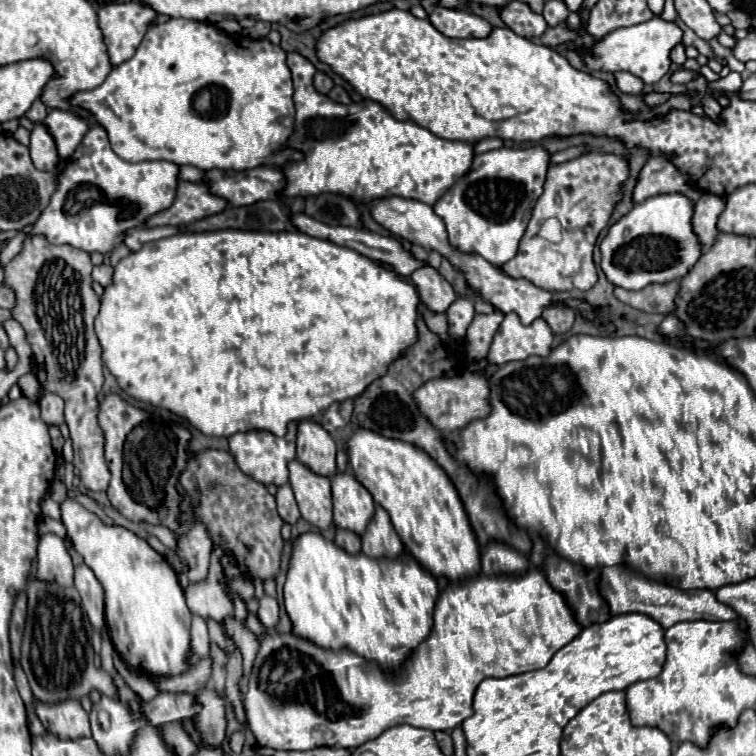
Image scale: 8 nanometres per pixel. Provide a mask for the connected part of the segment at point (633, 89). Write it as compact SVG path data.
M617 72L615 78L617 78L617 88L621 92L625 92L625 94L639 94L643 90L641 78L637 78L637 76L629 74L629 72Z

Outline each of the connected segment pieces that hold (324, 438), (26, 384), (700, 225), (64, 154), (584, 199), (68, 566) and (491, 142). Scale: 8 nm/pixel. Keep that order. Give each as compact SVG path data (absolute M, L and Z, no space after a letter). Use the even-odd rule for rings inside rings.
M301 420L297 428L297 460L321 476L335 474L337 444L319 422Z
M33 374L21 376L21 378L17 380L17 386L21 388L23 396L29 398L31 402L37 402L37 400L41 398L41 386L39 386L39 382L37 382L37 378L35 378Z
M703 194L695 202L691 224L693 224L693 232L699 238L699 244L707 250L709 250L709 246L713 246L713 242L717 238L715 224L717 224L717 218L723 208L725 208L725 202L713 194Z
M53 110L43 122L57 142L57 150L61 158L59 170L61 170L63 160L67 160L73 154L73 150L79 146L79 142L87 134L89 122L71 110Z
M589 152L589 154L583 154L575 160L569 160L569 162L549 168L547 180L543 184L543 194L539 196L539 200L531 212L531 220L529 220L527 230L519 242L519 250L517 250L515 258L511 258L509 262L505 262L501 266L501 270L505 274L509 274L511 278L525 278L525 280L533 282L535 286L549 290L549 292L571 292L571 290L585 292L585 290L589 290L597 282L597 270L593 264L595 240L597 240L599 232L603 228L607 228L613 206L621 198L619 184L625 182L627 176L629 176L629 170L627 170L625 158L615 156L615 154L599 154L599 152ZM547 218L557 218L563 226L563 240L557 244L547 242L545 238L539 236L539 228Z
M43 534L39 538L37 556L37 580L57 582L59 586L73 586L73 562L67 554L63 538L55 534Z
M483 138L475 144L475 154L483 154L483 152L489 152L489 150L495 150L495 148L501 148L503 146L503 140L501 138Z

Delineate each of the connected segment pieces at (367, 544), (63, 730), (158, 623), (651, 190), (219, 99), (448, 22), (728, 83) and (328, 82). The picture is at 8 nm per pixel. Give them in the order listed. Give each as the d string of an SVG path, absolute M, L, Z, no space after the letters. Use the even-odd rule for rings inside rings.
M377 506L375 516L371 518L367 530L361 534L363 552L371 558L397 558L403 550L401 540L395 536L389 514Z
M65 700L59 704L35 702L35 714L47 732L59 738L85 738L91 736L89 714L81 708L79 700Z
M75 498L61 506L63 524L75 550L97 574L105 590L105 620L115 650L137 672L175 676L189 670L189 624L191 612L185 604L177 572L143 538L123 526L105 524Z
M651 156L639 172L633 202L643 202L651 196L685 192L689 188L689 178L681 174L667 158Z
M171 18L163 24L155 24L153 28L149 28L149 32L145 34L143 42L139 44L135 56L127 62L123 62L121 66L113 68L111 74L105 78L105 82L93 90L87 92L77 92L69 98L71 106L79 106L85 108L93 122L97 122L101 128L105 128L111 148L113 152L127 160L127 162L143 162L143 160L167 160L173 164L191 164L199 170L211 170L211 168L219 168L219 170L249 170L249 168L257 168L263 164L273 164L273 166L281 166L285 164L289 158L301 158L301 154L293 154L293 150L285 148L285 138L289 138L289 130L293 130L293 82L291 82L291 74L289 68L285 64L285 52L281 50L281 46L271 44L269 38L233 38L227 34L221 34L213 24L207 22L197 22L197 20L185 20L185 18Z
M435 6L429 14L429 22L449 38L485 38L491 32L491 24L469 10Z
M729 72L725 78L719 78L719 80L715 80L715 82L707 82L707 88L713 90L713 92L719 90L719 92L729 92L729 94L733 94L733 92L737 92L737 90L741 88L741 84L743 84L741 74Z
M317 72L317 74L315 74L315 88L317 88L321 94L327 94L327 92L333 88L333 80L331 80L327 74Z

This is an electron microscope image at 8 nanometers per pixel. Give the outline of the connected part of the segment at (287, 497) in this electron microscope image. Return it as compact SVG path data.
M289 484L279 486L275 498L277 498L277 510L279 510L281 518L285 522L289 522L289 524L295 524L299 520L299 508L297 508L297 502L295 502L291 486Z

